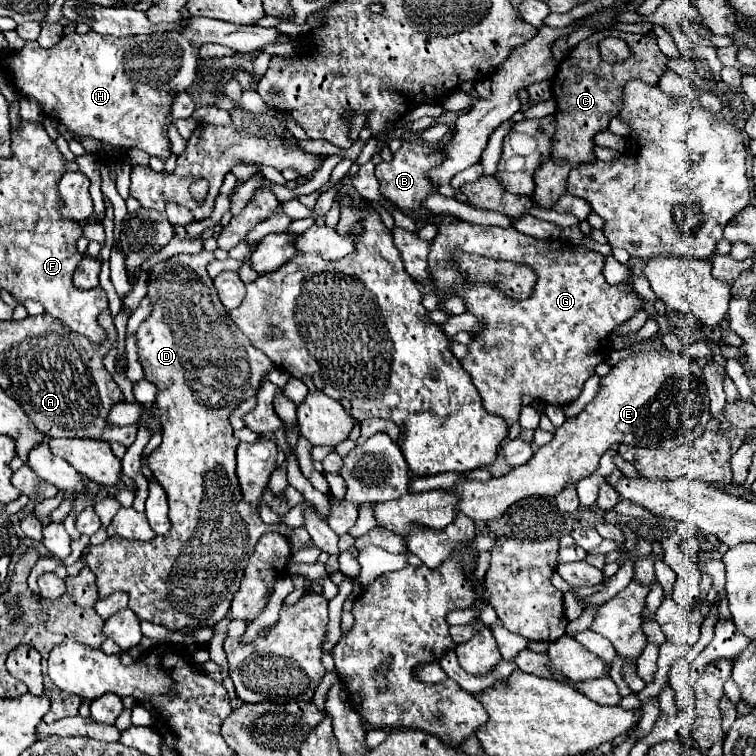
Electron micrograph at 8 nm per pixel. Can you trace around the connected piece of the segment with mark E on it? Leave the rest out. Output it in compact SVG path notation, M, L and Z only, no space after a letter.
M665 320L669 328L665 332L659 328L651 338L655 344L661 344L661 350L635 350L629 358L615 364L611 372L601 378L599 392L587 408L575 418L567 418L565 424L555 430L553 440L541 446L527 464L513 468L503 478L491 478L489 482L461 478L447 490L429 490L403 496L401 500L375 504L373 516L377 526L405 538L413 524L443 530L457 514L465 514L473 522L495 520L523 498L557 496L567 484L591 476L609 448L633 444L641 448L671 450L699 438L711 418L709 394L701 370L697 366L693 368L693 358L679 350L667 350L663 344L665 334L679 328L675 320Z

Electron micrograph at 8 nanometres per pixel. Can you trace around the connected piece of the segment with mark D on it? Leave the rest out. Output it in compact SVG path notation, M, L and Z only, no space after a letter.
M213 252L177 254L155 264L149 274L147 290L147 296L153 302L153 312L137 330L139 362L147 380L157 386L155 406L161 410L163 422L163 442L147 458L147 466L167 492L173 536L155 536L149 542L111 536L103 544L91 546L85 558L87 566L97 574L99 596L125 590L129 592L129 608L141 620L163 624L171 630L183 630L185 626L217 626L231 608L243 568L257 540L265 532L277 532L277 524L263 524L259 512L241 500L241 490L237 488L235 478L235 448L239 440L233 438L233 428L229 424L233 408L255 396L263 376L269 374L275 364L249 342L225 312L217 290L213 288L213 280L207 274L207 264L213 258Z

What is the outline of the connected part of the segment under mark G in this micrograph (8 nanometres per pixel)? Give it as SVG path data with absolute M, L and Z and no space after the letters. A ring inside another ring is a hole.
M471 222L439 224L439 232L433 240L427 258L429 258L429 274L433 278L433 284L437 284L437 288L441 290L455 290L455 294L465 300L467 312L471 312L481 322L481 332L473 334L473 342L467 344L467 356L461 360L461 366L473 378L473 384L477 386L483 398L485 410L495 416L501 416L507 424L513 424L519 418L523 394L529 394L531 398L539 398L555 406L563 406L577 400L585 380L595 374L595 366L603 362L607 356L609 342L605 338L609 338L609 334L621 322L633 318L643 308L643 300L635 290L631 290L629 284L625 282L613 286L607 284L601 272L605 256L591 252L585 246L575 246L563 240L553 240L553 242L537 240L517 232L513 226L501 228L501 226L481 226ZM457 248L467 254L527 264L537 274L533 294L525 300L511 300L491 284L469 282L465 274L459 272L455 258L451 254Z

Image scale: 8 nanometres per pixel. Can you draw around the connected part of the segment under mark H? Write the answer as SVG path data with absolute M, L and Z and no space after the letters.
M187 18L183 30L157 32L149 36L131 36L131 38L109 38L101 36L93 30L87 34L69 34L63 36L55 46L41 48L37 42L27 42L21 50L21 74L19 74L19 90L23 96L35 98L45 114L57 118L73 136L95 138L111 148L139 148L149 156L157 156L161 160L169 158L169 136L167 128L171 120L167 118L171 112L173 98L187 90L197 78L199 48L203 44L223 44L233 48L235 52L255 52L269 44L273 44L281 34L275 28L261 26L239 26L221 20L209 18Z

